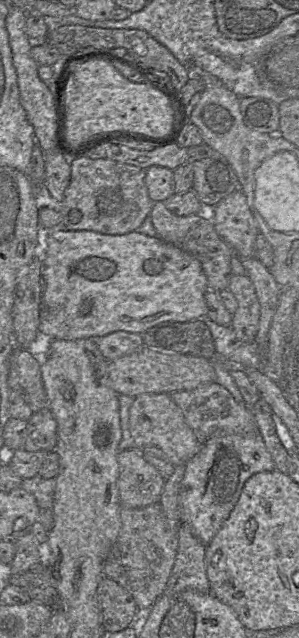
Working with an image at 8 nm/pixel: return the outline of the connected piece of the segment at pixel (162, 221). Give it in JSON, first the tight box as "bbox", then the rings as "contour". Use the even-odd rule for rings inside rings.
{"bbox":[150,202,234,292],"contour":[[[154,202],[150,216],[158,238],[189,253],[202,265],[208,288],[214,292],[228,290],[232,274],[231,259],[234,250],[217,234],[211,220],[198,215],[177,216],[171,213],[163,202]]]}

